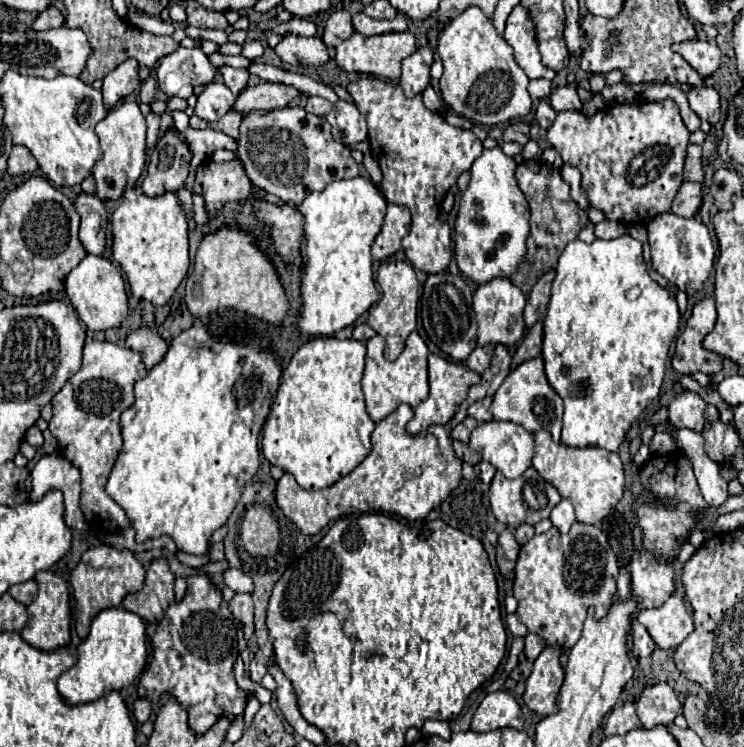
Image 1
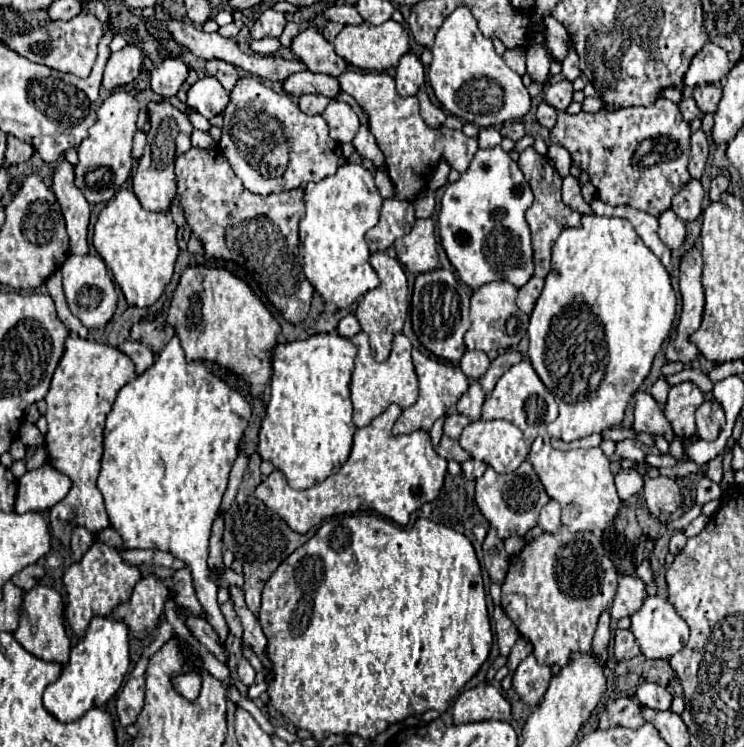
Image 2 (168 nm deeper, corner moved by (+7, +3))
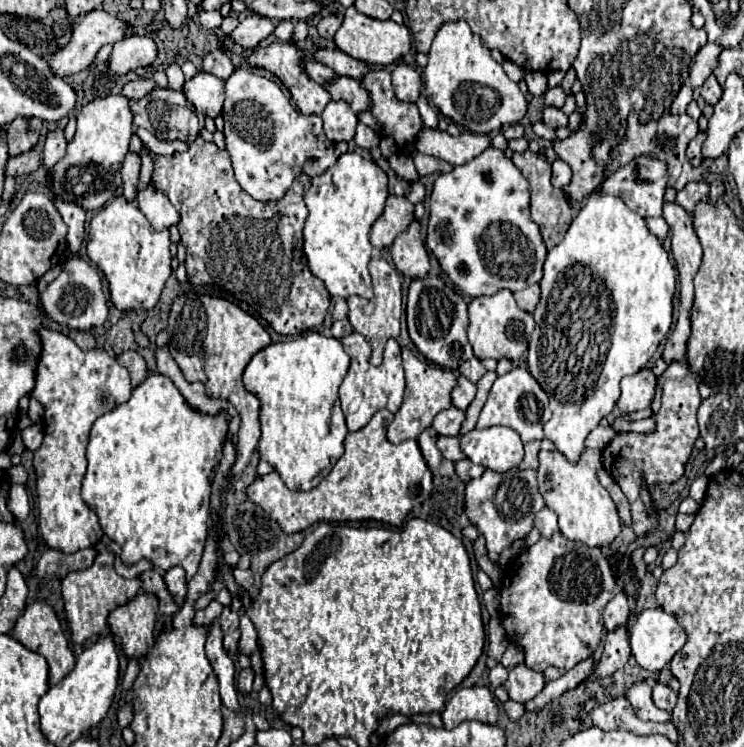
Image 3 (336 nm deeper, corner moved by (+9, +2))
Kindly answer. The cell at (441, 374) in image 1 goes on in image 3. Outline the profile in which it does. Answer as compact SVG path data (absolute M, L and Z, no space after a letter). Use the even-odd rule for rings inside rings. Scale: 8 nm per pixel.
M403 348L403 368L405 368L405 378L407 378L405 400L403 400L403 406L399 408L399 412L395 414L395 420L387 428L387 440L393 444L399 444L409 438L417 438L425 428L429 428L433 418L441 410L447 410L449 406L453 406L451 390L457 386L457 374L453 370L423 362L409 348Z

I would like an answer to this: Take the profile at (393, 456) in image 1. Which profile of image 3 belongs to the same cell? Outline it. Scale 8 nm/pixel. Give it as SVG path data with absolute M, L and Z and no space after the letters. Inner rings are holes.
M379 410L367 426L357 432L349 432L345 438L345 454L311 492L293 492L283 484L277 472L271 472L257 476L247 488L249 500L277 520L285 534L301 532L323 520L377 520L383 524L401 526L413 506L429 498L433 474L419 450L417 440L405 440L401 444L391 444L387 440L385 434L391 418L393 414L389 410Z

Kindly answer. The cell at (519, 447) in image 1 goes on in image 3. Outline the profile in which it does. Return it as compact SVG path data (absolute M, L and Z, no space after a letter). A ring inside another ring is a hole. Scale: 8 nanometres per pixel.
M491 426L491 428L475 428L461 438L463 454L493 472L507 472L517 468L523 460L523 442L513 428L507 426Z

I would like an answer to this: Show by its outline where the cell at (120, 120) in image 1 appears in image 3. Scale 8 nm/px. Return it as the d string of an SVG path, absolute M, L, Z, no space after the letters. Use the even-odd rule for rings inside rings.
M111 94L95 98L85 104L77 114L77 132L67 154L53 168L53 192L59 198L79 204L83 210L99 210L121 188L123 158L129 152L129 140L133 136L131 100L123 94Z

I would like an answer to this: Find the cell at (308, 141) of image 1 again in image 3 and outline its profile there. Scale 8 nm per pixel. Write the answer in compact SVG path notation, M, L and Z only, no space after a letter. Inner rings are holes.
M237 68L231 78L225 82L225 104L223 104L223 120L225 120L225 144L227 152L233 162L235 180L239 186L255 200L269 202L269 200L281 200L287 192L287 188L293 184L293 180L299 174L307 174L309 178L321 176L329 166L337 162L337 156L333 152L335 144L325 136L323 124L319 116L303 116L283 94L283 90L263 76L257 76L249 70Z

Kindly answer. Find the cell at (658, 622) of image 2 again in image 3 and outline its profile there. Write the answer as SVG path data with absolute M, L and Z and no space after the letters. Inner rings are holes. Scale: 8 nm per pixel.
M661 608L643 610L631 626L631 652L645 670L659 672L683 648L685 632L673 614Z

